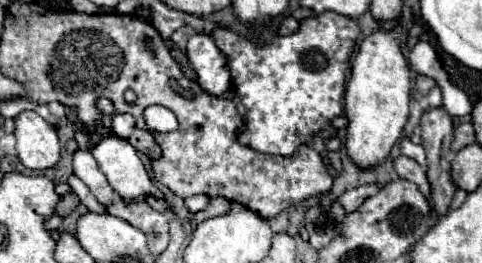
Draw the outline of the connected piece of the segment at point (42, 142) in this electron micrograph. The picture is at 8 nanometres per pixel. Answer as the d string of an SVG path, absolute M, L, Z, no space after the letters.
M22 112L16 118L16 152L30 170L54 168L60 160L60 142L56 130L36 112Z

